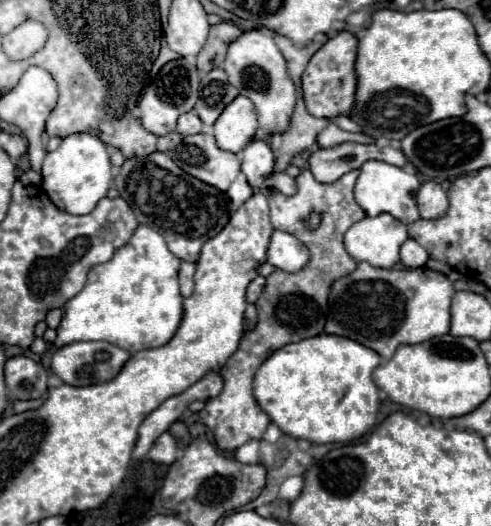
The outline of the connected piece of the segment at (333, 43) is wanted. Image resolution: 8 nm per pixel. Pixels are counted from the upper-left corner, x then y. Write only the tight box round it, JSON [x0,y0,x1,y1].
[303,31,357,119]

